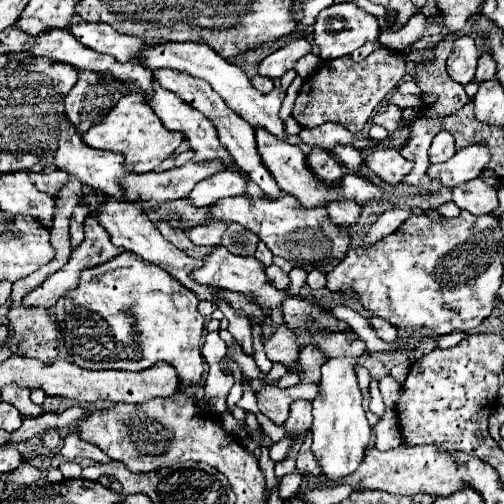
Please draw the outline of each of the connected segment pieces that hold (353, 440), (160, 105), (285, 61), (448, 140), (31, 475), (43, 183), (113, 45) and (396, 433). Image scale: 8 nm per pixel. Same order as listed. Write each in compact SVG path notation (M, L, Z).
M308 330L310 344L316 346L324 356L326 362L322 366L322 380L320 380L320 394L312 402L314 406L314 424L312 424L312 452L316 454L322 474L330 480L338 480L346 474L358 470L364 450L370 444L370 424L366 420L362 408L362 392L356 382L356 364L358 358L366 354L366 342L356 336L352 330L344 332L328 332L328 330Z
M152 80L156 90L152 92L152 110L154 114L162 120L162 124L168 128L168 130L178 130L186 136L186 140L190 142L190 150L196 152L194 156L194 162L210 162L210 160L224 160L226 166L232 166L234 160L232 156L228 154L228 150L220 144L218 136L216 136L216 128L212 126L212 122L208 122L208 118L204 118L204 114L200 114L198 110L192 110L192 106L188 106L186 102L180 102L180 98L176 98L170 90L164 90L160 84L156 84L156 80Z
M306 38L290 40L286 46L278 48L276 52L272 52L270 56L266 56L258 64L258 74L260 76L268 76L268 78L280 78L284 72L292 70L294 64L298 62L298 58L302 58L310 50L312 50L312 46L308 44Z
M440 130L434 140L432 140L432 146L430 146L430 160L436 164L436 162L446 162L450 160L452 156L456 154L456 144L454 144L454 138L452 134L448 134L446 130Z
M22 462L16 470L6 474L6 482L10 484L34 484L40 478L40 470L28 462Z
M28 170L26 172L34 186L40 190L40 192L48 192L50 196L56 196L58 190L62 188L62 184L68 180L68 174L64 174L64 170L50 170L50 172L32 172Z
M78 22L78 24L72 24L70 32L78 42L82 42L84 46L96 52L110 54L118 62L138 62L140 66L144 66L144 62L136 60L136 54L140 54L140 50L146 46L142 38L120 34L104 22L96 22L96 24Z
M386 410L384 416L380 416L378 424L374 426L374 436L376 436L378 450L390 450L390 448L396 448L402 444L398 418L396 418L394 410Z

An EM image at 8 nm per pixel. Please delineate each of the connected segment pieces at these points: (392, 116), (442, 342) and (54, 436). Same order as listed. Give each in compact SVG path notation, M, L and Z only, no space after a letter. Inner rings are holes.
M382 106L376 110L374 118L372 118L372 124L378 124L378 126L384 126L388 132L394 132L398 130L398 122L402 120L402 108L398 106Z
M452 332L452 334L440 336L436 344L438 344L438 348L450 348L450 346L456 346L462 338L464 338L464 332Z
M48 430L48 432L44 432L42 436L42 442L44 442L44 446L48 446L50 450L56 450L58 446L60 446L60 432L58 430Z

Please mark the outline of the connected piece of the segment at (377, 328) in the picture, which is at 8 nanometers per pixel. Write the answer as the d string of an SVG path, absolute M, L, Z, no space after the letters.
M374 316L374 318L370 320L370 326L372 326L374 332L378 334L378 338L382 338L384 342L396 342L396 338L398 338L398 328L392 326L388 320L382 320L382 318Z

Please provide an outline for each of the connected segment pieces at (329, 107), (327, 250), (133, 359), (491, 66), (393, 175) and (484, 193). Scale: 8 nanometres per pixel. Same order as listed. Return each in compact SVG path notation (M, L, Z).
M378 48L362 62L354 62L350 56L334 58L332 62L322 62L322 66L304 80L302 90L296 98L292 116L304 128L314 128L324 122L336 122L350 132L360 132L376 106L392 92L402 76L406 74L406 60L402 52L390 48Z
M282 194L280 198L276 200L268 200L268 198L248 198L248 196L236 196L236 198L222 198L220 202L214 202L212 206L208 206L210 212L208 212L208 218L204 220L204 224L208 222L216 222L216 220L224 220L224 222L238 222L242 224L246 230L258 234L258 238L272 250L274 256L280 256L288 262L292 262L294 266L300 266L304 268L306 272L318 268L322 272L330 272L342 258L344 254L348 252L348 246L350 246L350 234L332 224L330 218L328 218L328 212L326 208L304 208L296 198L292 198L290 194Z
M136 258L130 266L112 268L104 274L94 276L92 282L84 282L84 270L80 274L80 282L76 290L70 290L54 308L54 318L60 326L64 346L70 354L70 360L80 368L88 370L144 370L158 360L172 364L178 372L178 378L184 384L198 384L204 372L202 354L200 354L200 338L204 330L204 316L198 312L198 298L176 282L162 266L152 262L144 262Z
M484 52L478 60L478 70L476 70L476 80L478 82L484 82L484 80L494 80L496 78L496 62L494 58Z
M376 146L370 150L366 162L368 162L370 170L388 184L398 184L412 170L412 162L408 162L404 156L400 156L400 152L394 148Z
M480 178L464 182L464 186L456 186L456 190L452 190L452 202L476 216L492 214L498 208L496 188L488 186Z

